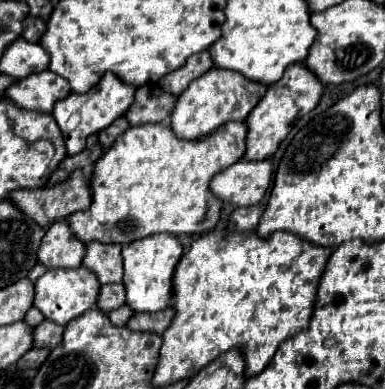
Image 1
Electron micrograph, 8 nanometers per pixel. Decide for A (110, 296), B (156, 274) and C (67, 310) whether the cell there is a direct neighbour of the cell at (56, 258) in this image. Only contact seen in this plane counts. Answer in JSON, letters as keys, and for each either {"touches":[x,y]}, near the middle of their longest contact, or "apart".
{"A":"apart","B":"apart","C":{"touches":[63,268]}}

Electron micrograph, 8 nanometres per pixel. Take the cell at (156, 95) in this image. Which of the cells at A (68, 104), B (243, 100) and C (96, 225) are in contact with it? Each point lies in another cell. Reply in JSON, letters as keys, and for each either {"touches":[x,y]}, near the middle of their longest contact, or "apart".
{"A":{"touches":[131,103]},"B":{"touches":[171,109]},"C":{"touches":[149,123]}}

